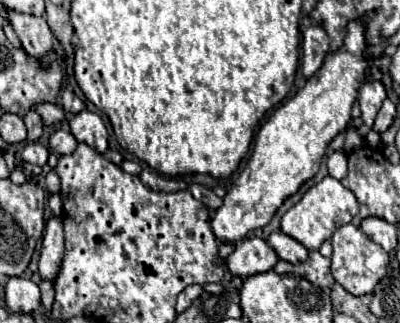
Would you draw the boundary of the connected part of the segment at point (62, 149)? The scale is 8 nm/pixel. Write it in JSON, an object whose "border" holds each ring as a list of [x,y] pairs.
{"border":[[[59,128],[51,134],[49,138],[49,146],[55,154],[63,156],[63,154],[73,154],[77,148],[77,140],[73,138],[73,134],[67,128]]]}

